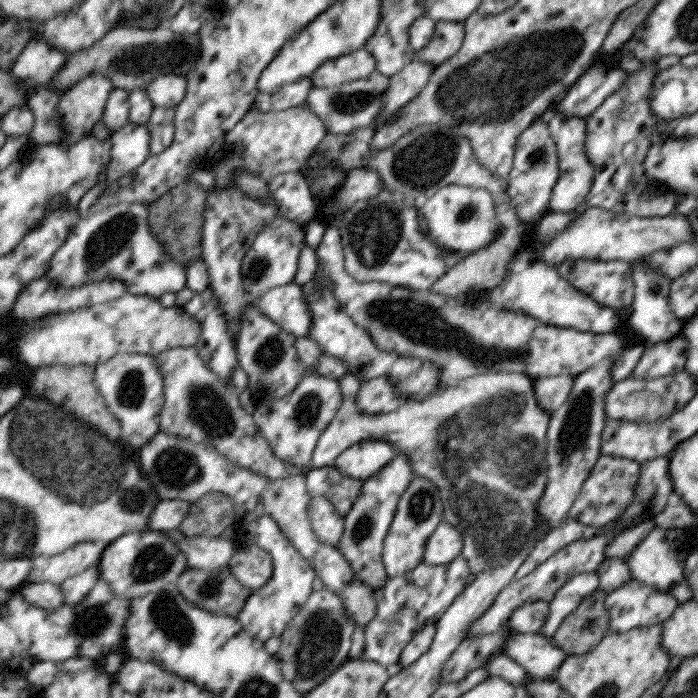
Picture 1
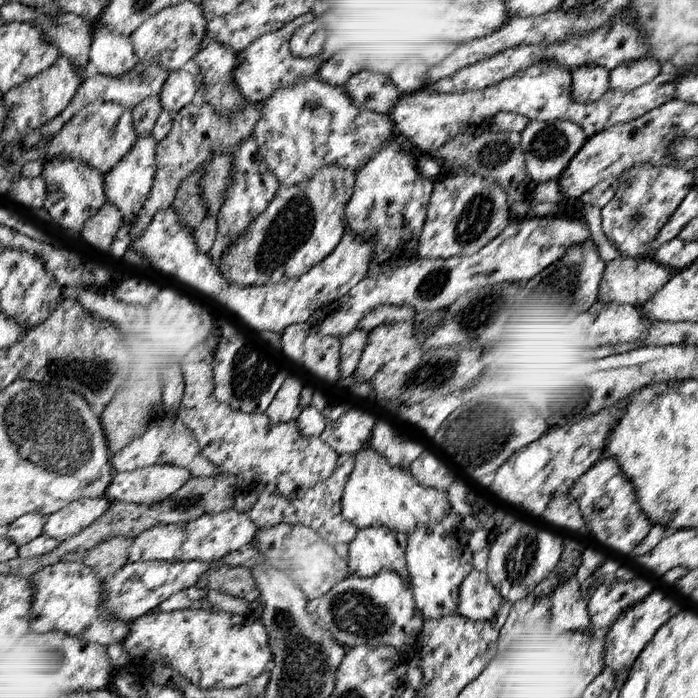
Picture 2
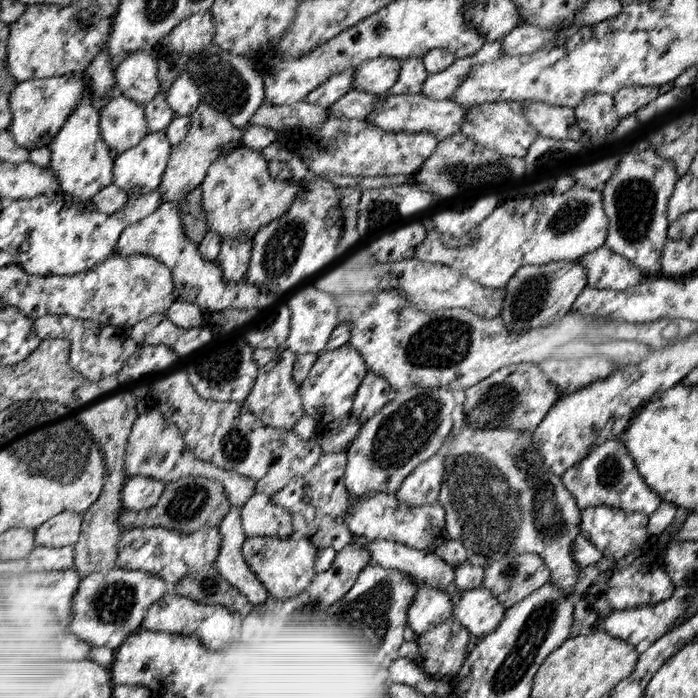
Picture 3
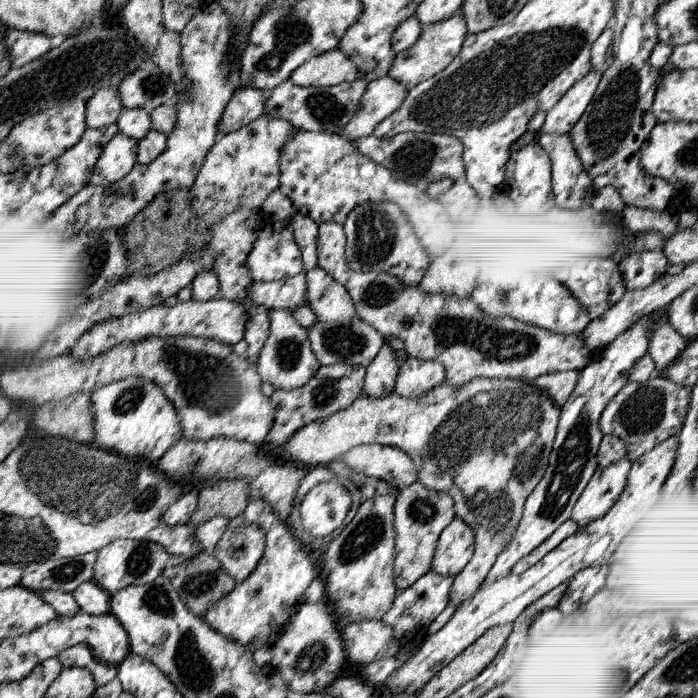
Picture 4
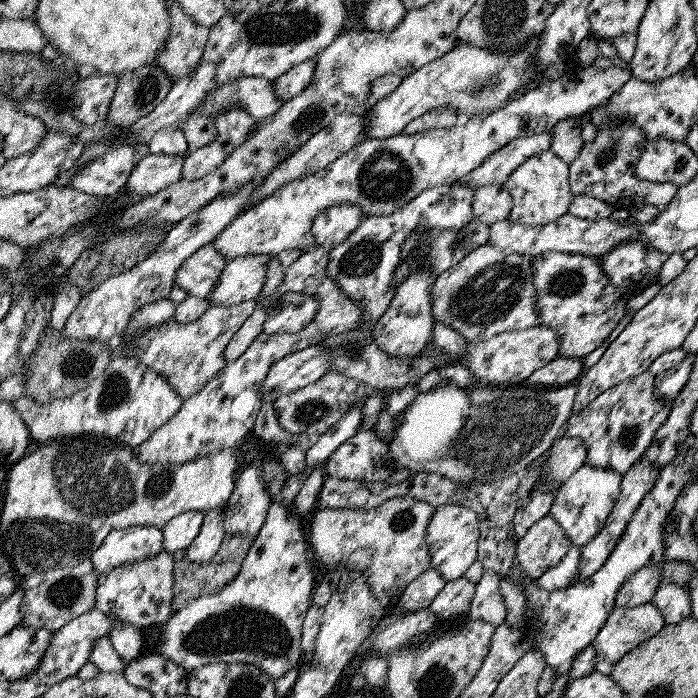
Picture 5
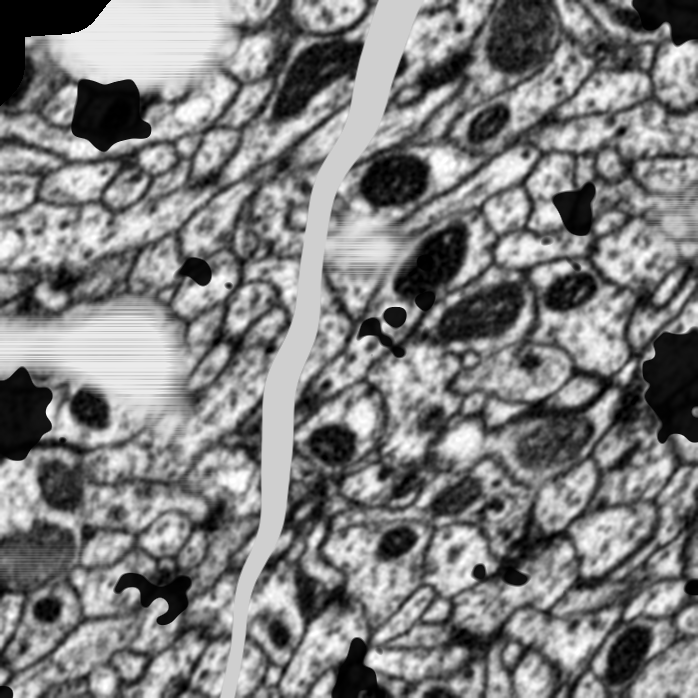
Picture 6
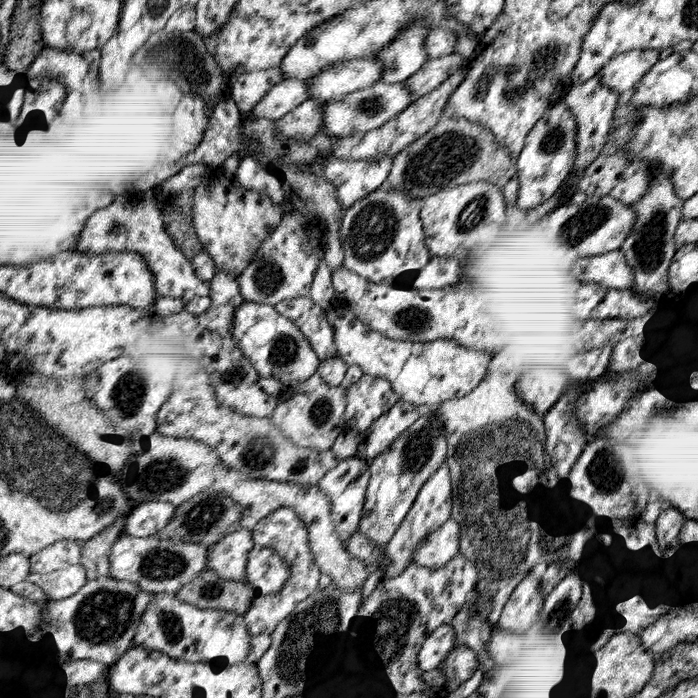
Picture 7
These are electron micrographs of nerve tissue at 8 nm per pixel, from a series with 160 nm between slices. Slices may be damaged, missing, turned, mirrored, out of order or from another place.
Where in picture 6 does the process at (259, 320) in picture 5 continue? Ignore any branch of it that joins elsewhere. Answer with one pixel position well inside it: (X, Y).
(213, 366)

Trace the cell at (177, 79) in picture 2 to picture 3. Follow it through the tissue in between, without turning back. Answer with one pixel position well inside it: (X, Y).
(184, 98)

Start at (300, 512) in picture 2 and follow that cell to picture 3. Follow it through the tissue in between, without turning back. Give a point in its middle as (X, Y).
(319, 505)

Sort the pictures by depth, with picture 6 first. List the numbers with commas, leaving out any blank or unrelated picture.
6, 5, 4, 1, 7, 3, 2

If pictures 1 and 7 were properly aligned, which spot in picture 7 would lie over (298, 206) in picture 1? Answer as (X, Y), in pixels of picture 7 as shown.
(291, 226)

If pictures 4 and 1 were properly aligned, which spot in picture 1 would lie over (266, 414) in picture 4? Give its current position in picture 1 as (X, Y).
(254, 436)

